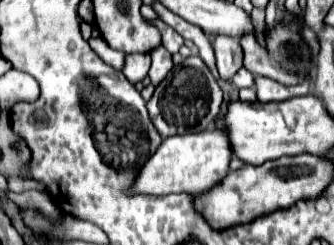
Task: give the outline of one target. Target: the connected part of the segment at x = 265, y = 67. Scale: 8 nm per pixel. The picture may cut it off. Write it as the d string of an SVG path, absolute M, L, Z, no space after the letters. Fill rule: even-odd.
M254 37L240 39L240 43L242 43L242 49L244 49L244 67L252 75L264 75L264 77L270 77L270 79L280 81L284 85L298 83L298 75L286 73L286 71L278 71L278 67L274 67L270 63L270 57L266 55L266 49L262 49Z

